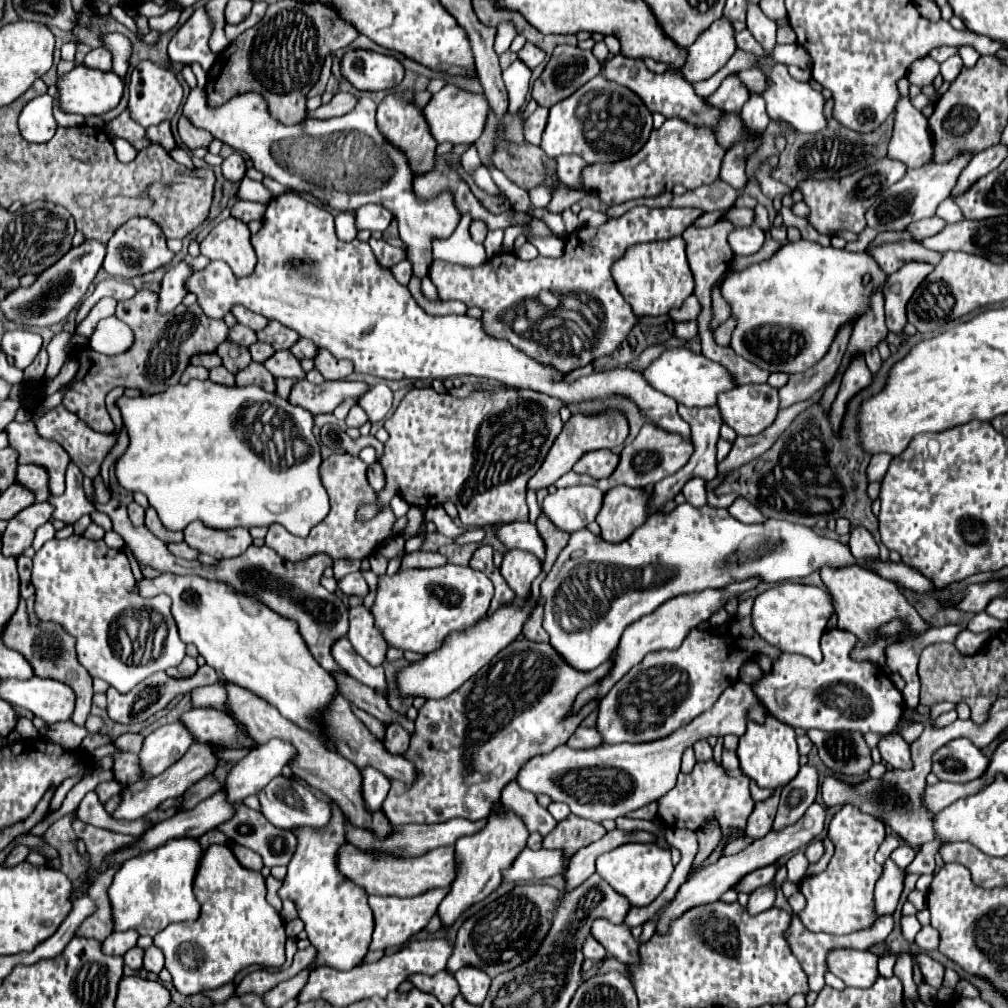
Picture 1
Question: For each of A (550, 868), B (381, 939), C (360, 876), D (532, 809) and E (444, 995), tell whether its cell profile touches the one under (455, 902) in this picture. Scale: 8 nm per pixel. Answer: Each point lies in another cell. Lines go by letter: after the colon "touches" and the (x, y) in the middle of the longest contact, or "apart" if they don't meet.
A: touches (513, 862)
B: touches (441, 901)
C: touches (454, 868)
D: touches (519, 819)
E: apart

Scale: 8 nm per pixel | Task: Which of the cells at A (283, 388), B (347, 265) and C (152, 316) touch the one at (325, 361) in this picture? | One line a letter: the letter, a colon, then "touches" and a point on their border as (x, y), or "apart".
A: apart
B: touches (336, 357)
C: apart

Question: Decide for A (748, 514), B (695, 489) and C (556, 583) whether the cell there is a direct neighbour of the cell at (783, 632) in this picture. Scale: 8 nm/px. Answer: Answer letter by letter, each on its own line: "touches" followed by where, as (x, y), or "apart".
A: apart
B: apart
C: touches (787, 580)

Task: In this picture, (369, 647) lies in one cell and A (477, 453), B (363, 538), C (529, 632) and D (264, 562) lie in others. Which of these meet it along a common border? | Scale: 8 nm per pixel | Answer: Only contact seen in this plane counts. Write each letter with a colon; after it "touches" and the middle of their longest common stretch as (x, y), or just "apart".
A: apart
B: apart
C: apart
D: touches (348, 622)

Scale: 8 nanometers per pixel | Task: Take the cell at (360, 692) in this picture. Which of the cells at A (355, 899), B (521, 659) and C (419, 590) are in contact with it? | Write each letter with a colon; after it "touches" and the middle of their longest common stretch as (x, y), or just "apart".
A: apart
B: touches (414, 728)
C: apart

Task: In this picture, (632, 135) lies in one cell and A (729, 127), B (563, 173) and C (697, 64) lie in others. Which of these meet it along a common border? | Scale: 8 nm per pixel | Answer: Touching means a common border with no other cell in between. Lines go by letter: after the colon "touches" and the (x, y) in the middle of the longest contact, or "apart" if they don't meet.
A: touches (629, 89)
B: touches (574, 154)
C: apart

